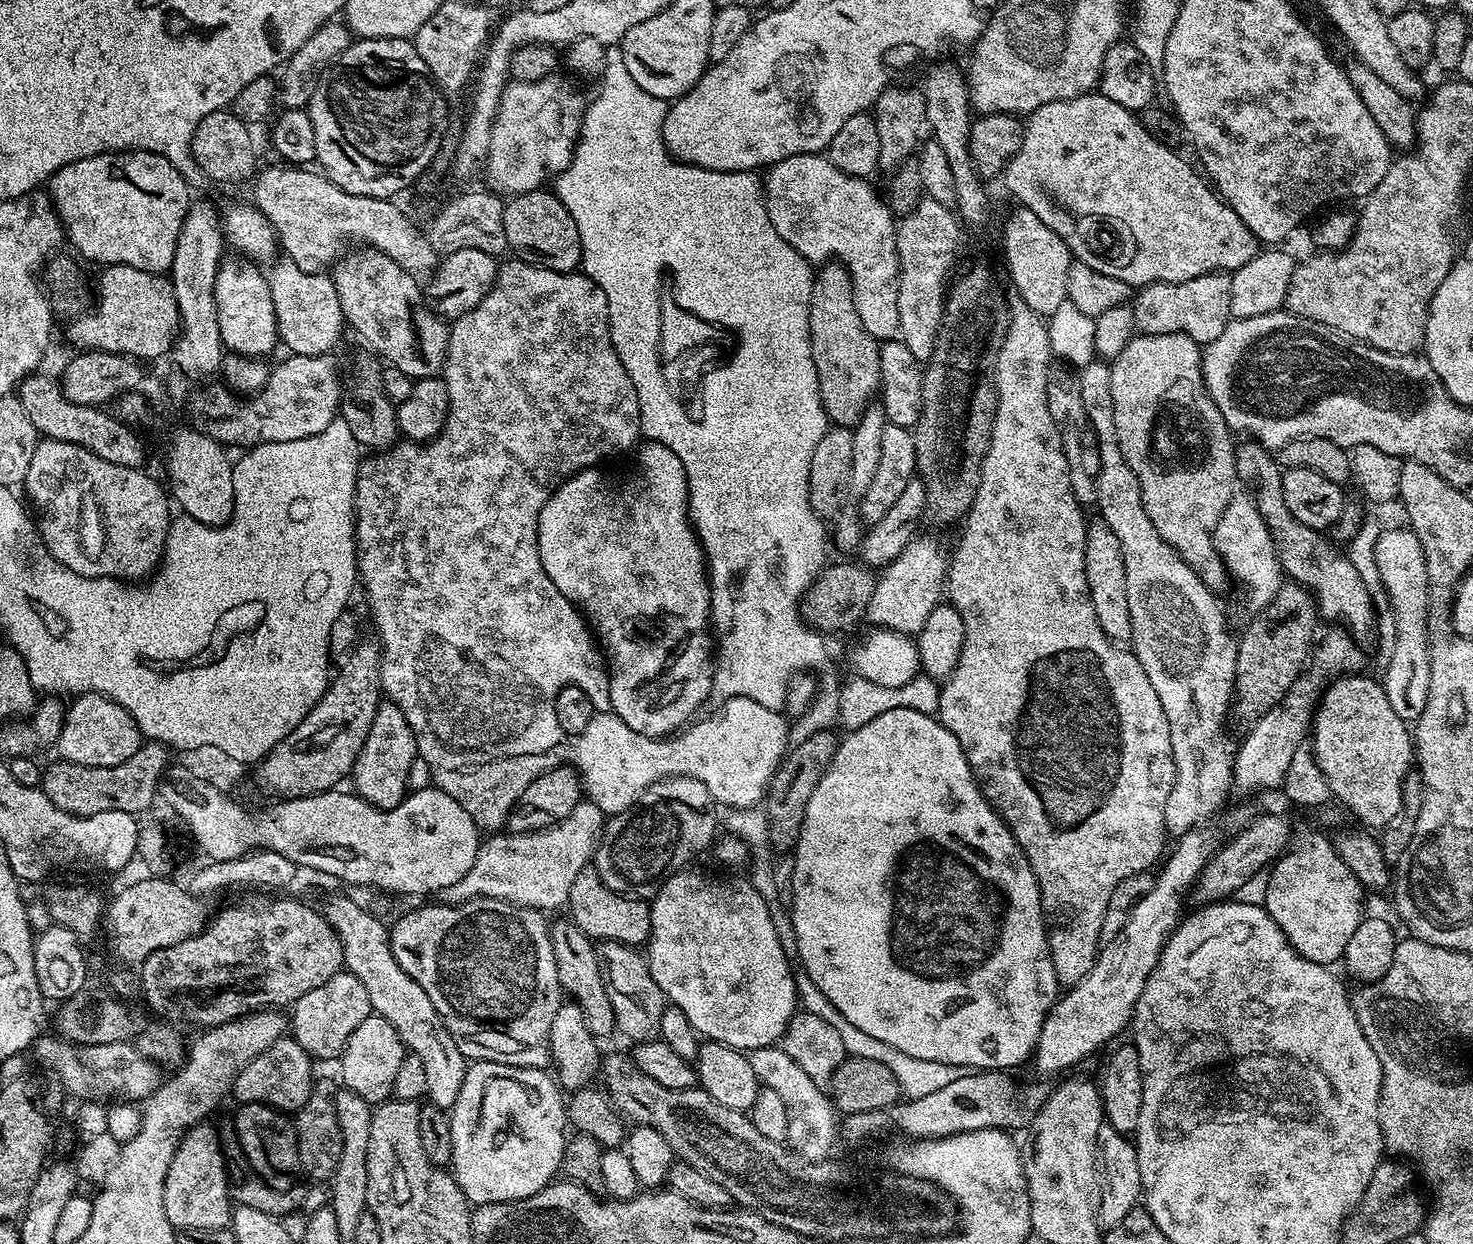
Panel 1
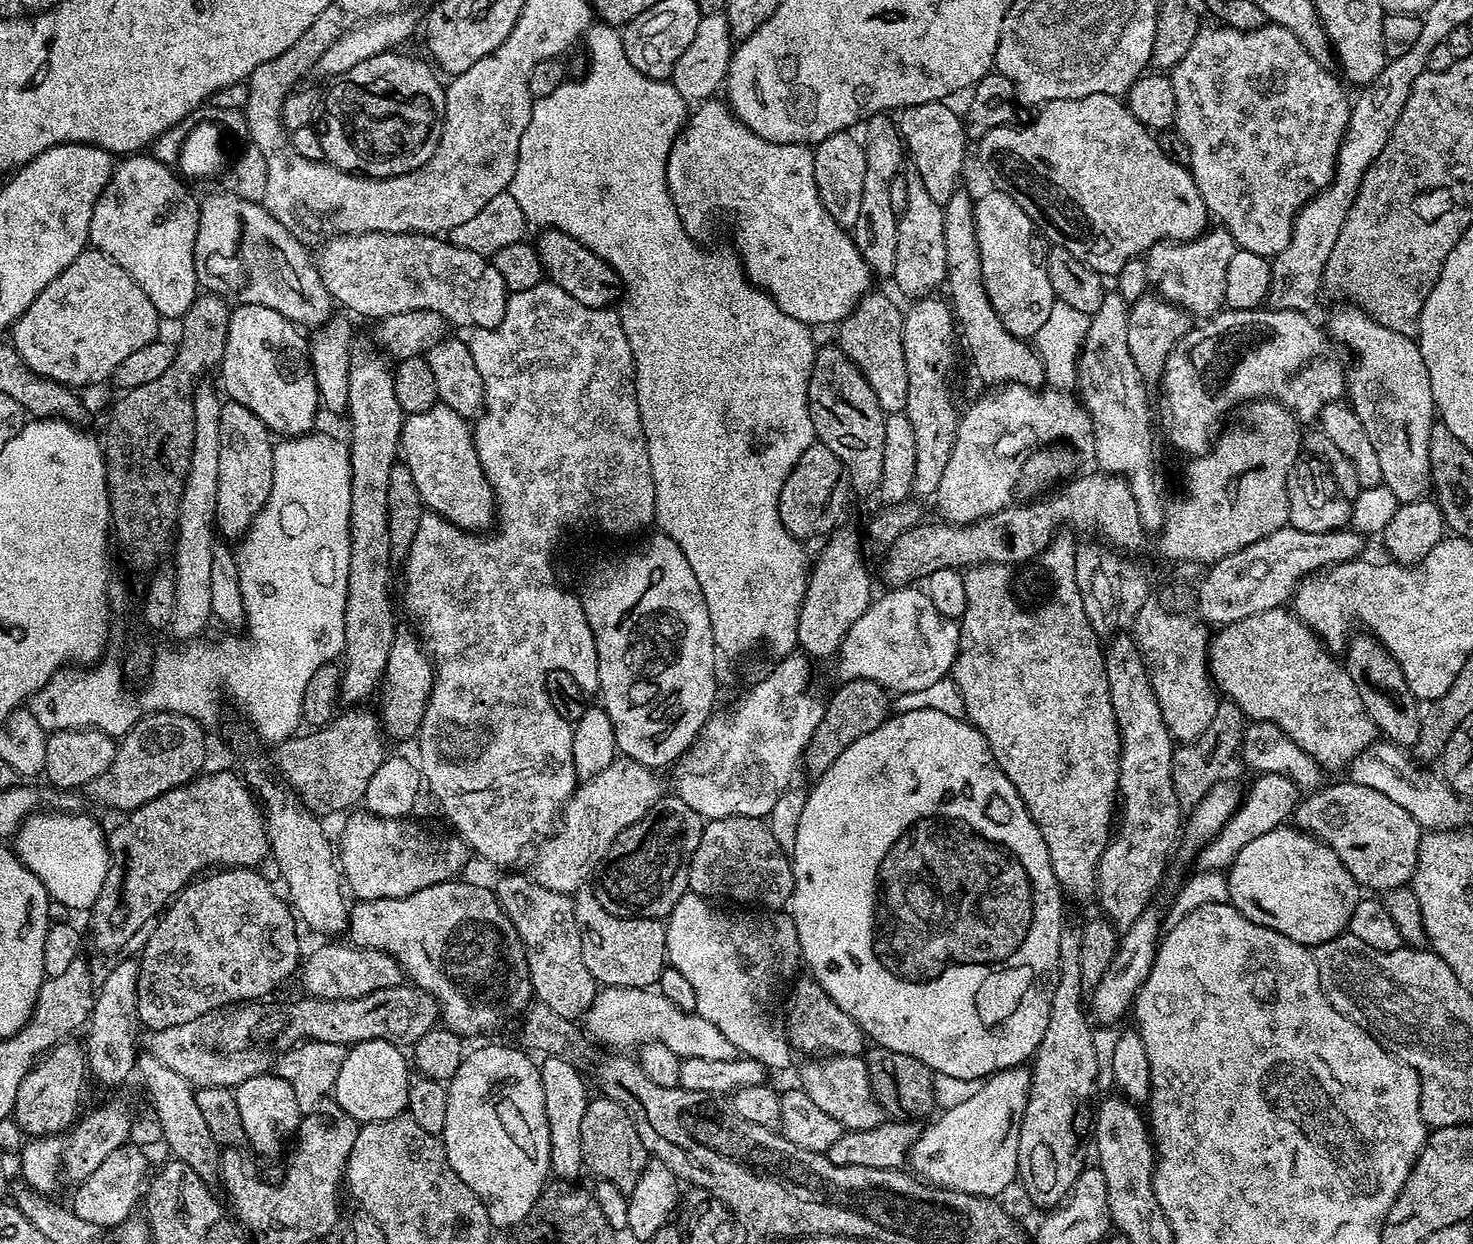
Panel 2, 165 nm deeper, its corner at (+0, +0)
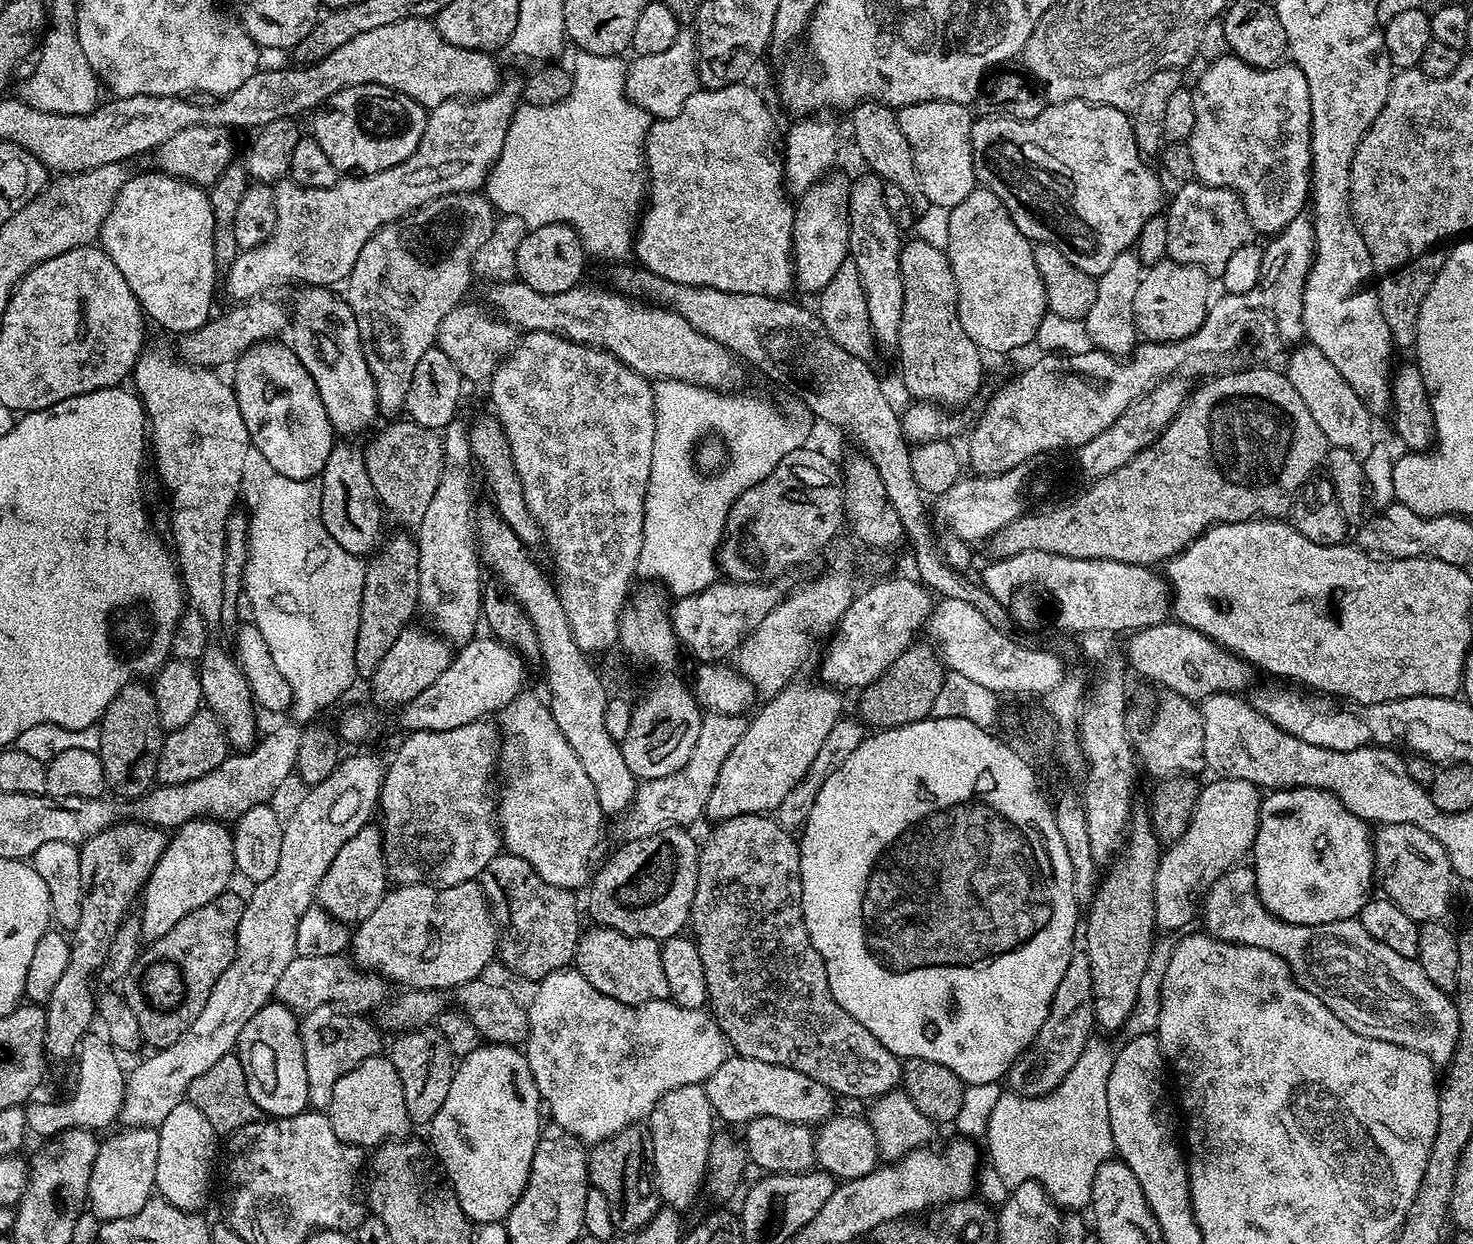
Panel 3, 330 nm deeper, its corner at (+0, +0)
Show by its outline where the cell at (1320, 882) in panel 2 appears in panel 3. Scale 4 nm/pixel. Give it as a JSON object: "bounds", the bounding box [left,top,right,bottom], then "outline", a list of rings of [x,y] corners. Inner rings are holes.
{"bounds":[1250,788,1374,926],"outline":[[[1281,788],[1267,793],[1260,801],[1260,821],[1256,831],[1256,842],[1252,845],[1250,853],[1250,864],[1256,874],[1256,893],[1260,896],[1264,908],[1270,910],[1278,918],[1286,922],[1294,922],[1302,926],[1314,926],[1315,924],[1325,924],[1326,922],[1338,922],[1339,920],[1351,920],[1359,917],[1364,909],[1364,903],[1370,899],[1371,888],[1374,888],[1374,873],[1372,870],[1372,836],[1369,825],[1365,821],[1359,820],[1354,813],[1346,810],[1337,796],[1332,796],[1328,792],[1323,792],[1317,788]]]}

